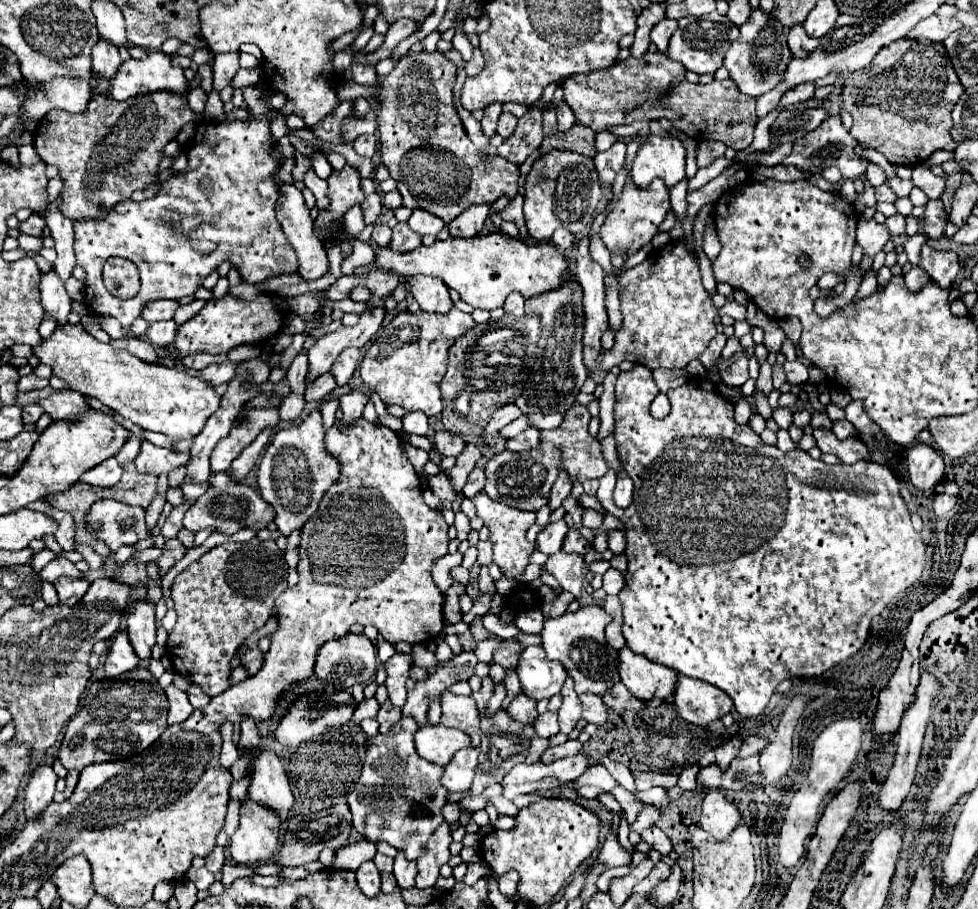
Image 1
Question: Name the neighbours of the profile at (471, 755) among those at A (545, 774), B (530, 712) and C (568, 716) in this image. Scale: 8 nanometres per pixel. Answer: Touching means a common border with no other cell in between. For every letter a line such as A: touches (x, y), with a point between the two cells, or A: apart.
A: apart
B: apart
C: apart

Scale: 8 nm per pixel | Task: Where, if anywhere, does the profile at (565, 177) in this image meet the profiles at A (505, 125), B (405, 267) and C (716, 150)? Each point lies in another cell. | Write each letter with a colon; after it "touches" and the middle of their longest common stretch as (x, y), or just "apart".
A: apart
B: touches (541, 241)
C: apart

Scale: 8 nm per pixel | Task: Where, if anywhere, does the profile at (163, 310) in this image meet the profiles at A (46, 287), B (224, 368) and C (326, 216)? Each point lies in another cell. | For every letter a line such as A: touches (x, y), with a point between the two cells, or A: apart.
A: apart
B: apart
C: apart

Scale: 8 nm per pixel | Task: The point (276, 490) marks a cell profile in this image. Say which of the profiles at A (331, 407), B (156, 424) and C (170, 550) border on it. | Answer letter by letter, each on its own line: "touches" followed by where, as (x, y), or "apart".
A: touches (322, 419)
B: apart
C: apart

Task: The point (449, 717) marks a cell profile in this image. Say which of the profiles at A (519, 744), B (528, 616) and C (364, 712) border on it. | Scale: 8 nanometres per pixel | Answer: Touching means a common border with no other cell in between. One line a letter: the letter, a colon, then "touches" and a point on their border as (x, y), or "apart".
A: touches (481, 732)
B: apart
C: apart

